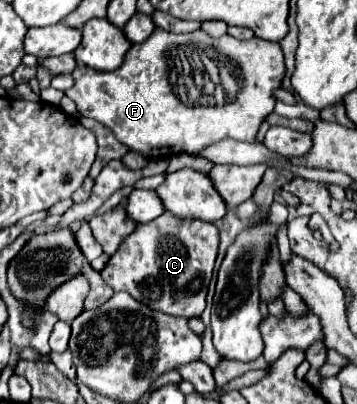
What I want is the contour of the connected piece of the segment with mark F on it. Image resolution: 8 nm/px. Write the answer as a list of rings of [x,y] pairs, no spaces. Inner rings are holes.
[[[156,28],[146,42],[130,46],[122,66],[114,72],[98,72],[78,64],[72,72],[74,86],[66,94],[74,100],[82,116],[94,118],[108,126],[114,136],[132,152],[138,152],[148,159],[160,159],[160,156],[168,159],[169,155],[182,152],[198,154],[200,150],[212,146],[212,142],[226,138],[238,142],[258,142],[258,128],[262,120],[272,114],[276,104],[272,90],[280,86],[284,72],[286,66],[278,42],[268,42],[262,38],[244,42],[232,38],[230,34],[214,40],[202,30],[190,34],[172,34]],[[188,44],[214,48],[216,54],[224,54],[224,58],[232,58],[232,62],[240,66],[244,74],[244,86],[240,88],[240,94],[228,102],[228,106],[212,106],[212,110],[204,110],[204,106],[194,106],[186,94],[180,94],[178,86],[182,84],[180,80],[184,74],[176,52]]]

